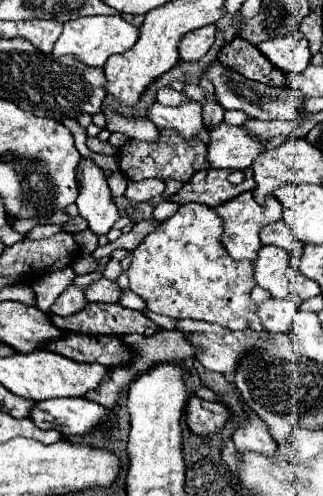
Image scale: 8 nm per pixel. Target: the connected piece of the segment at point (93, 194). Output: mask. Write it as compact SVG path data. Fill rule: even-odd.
M89 157L81 159L79 167L79 197L75 201L79 213L89 221L89 229L95 235L109 233L111 225L119 219L119 207L113 201L103 169Z

